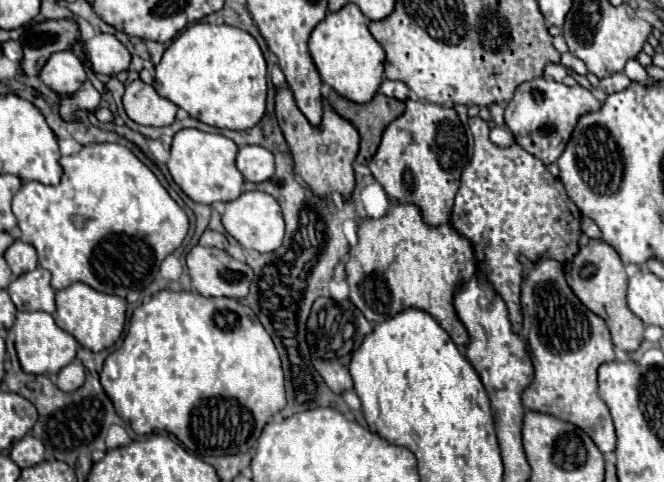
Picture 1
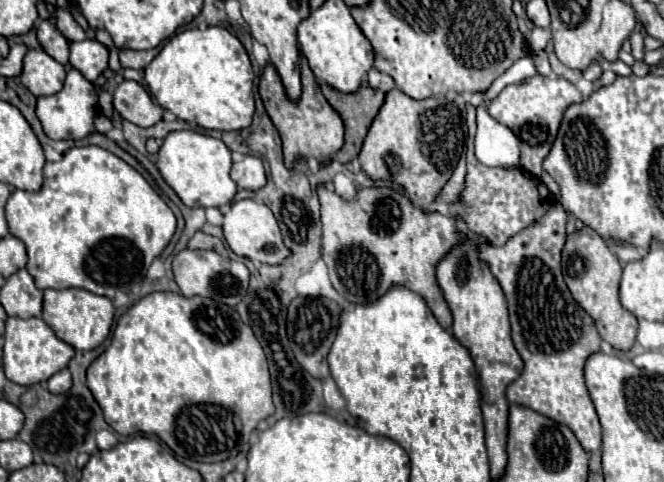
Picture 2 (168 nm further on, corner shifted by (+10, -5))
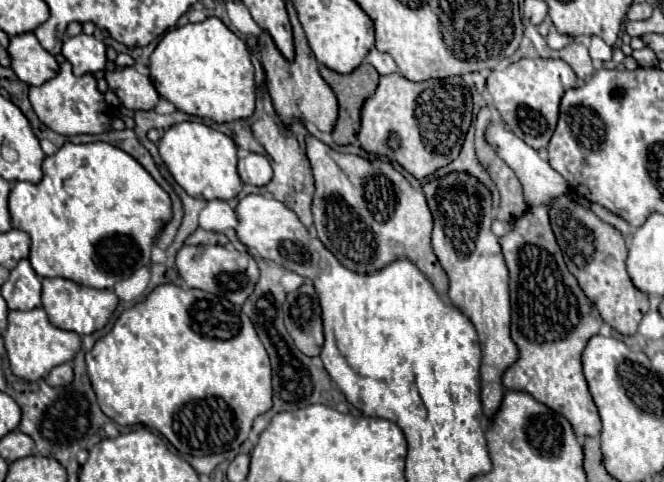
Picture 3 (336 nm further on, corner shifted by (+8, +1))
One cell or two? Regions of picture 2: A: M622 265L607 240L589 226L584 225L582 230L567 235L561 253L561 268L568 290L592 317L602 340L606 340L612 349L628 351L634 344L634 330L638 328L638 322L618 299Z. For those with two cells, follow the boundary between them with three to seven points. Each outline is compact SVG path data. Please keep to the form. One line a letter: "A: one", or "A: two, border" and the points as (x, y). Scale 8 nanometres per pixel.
A: one

